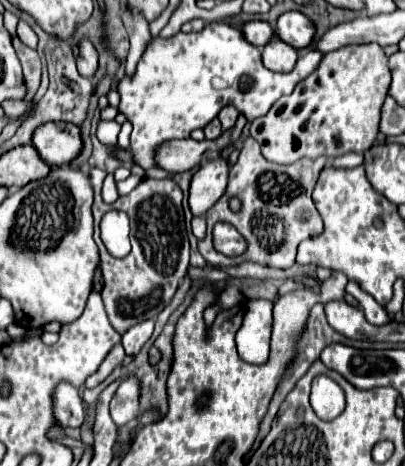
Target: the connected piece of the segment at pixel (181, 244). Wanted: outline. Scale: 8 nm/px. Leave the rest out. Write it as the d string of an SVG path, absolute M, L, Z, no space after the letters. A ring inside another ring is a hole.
M90 169L90 177L92 177L92 187L94 187L94 202L92 205L92 213L94 219L93 238L98 245L100 255L100 269L102 269L102 277L104 277L104 287L100 291L100 295L104 293L104 307L108 313L108 319L112 323L112 327L122 335L126 333L132 325L144 321L144 319L154 319L174 297L180 279L188 273L188 253L190 253L190 245L188 245L188 235L186 235L186 225L184 225L184 211L182 211L182 189L178 187L178 183L174 179L150 179L146 177L132 193L120 197L116 203L106 205L101 197L101 189L107 173L100 169ZM110 209L116 211L124 211L130 217L130 243L132 243L132 251L122 257L116 259L112 257L100 237L100 221L102 215Z

